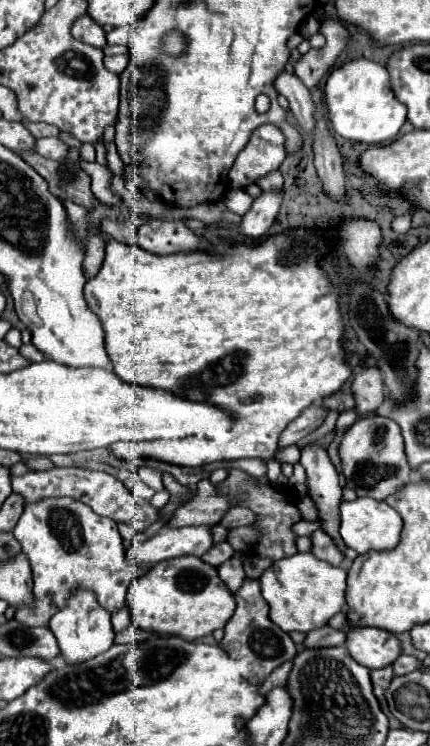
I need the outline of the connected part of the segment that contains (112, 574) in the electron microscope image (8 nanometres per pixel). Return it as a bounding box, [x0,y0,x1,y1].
[13,498,145,626]

